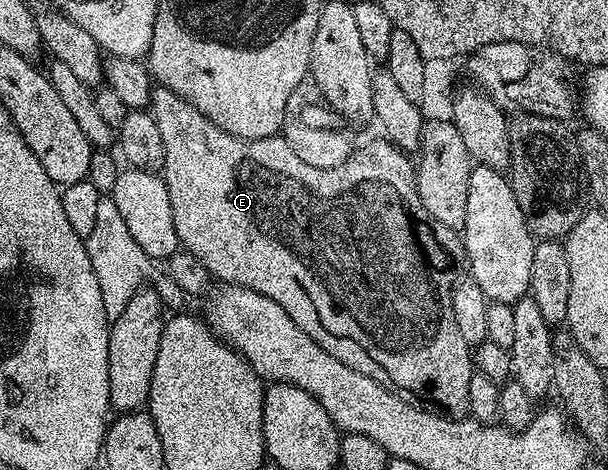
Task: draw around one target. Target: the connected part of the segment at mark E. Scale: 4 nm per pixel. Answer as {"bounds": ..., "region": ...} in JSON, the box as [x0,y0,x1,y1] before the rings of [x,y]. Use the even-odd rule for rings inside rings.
{"bounds":[149,86,473,417],"region":[[[156,86],[151,93],[149,110],[157,121],[157,129],[161,132],[161,142],[165,144],[165,161],[161,172],[167,183],[169,205],[173,213],[173,229],[177,229],[179,246],[184,251],[193,253],[201,265],[211,275],[212,280],[223,285],[253,289],[269,301],[277,301],[295,324],[325,353],[333,353],[337,361],[349,365],[349,369],[357,369],[357,373],[365,373],[365,377],[373,377],[377,385],[389,389],[397,397],[414,403],[420,407],[434,409],[448,417],[463,417],[468,414],[469,381],[473,374],[473,351],[461,337],[461,329],[457,329],[457,321],[453,321],[453,301],[451,292],[455,290],[457,276],[460,274],[459,262],[465,259],[462,238],[453,230],[437,221],[429,214],[429,209],[421,205],[421,197],[415,188],[415,167],[406,154],[394,143],[379,137],[376,143],[367,143],[356,150],[341,165],[330,169],[321,169],[317,165],[305,165],[297,153],[282,137],[270,139],[239,139],[221,130],[205,113],[201,113],[185,97],[173,93],[167,87]]]}

